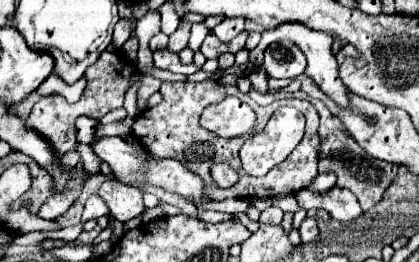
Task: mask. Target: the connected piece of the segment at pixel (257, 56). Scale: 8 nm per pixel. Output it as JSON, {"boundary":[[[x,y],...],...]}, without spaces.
{"boundary":[[[282,23],[282,25],[278,25],[278,27],[274,27],[274,31],[262,31],[262,41],[258,43],[258,47],[256,49],[252,49],[250,51],[250,61],[254,63],[254,65],[260,65],[262,63],[262,53],[264,53],[264,49],[270,45],[270,43],[276,43],[276,41],[282,41],[282,39],[288,39],[288,41],[292,41],[292,43],[296,43],[302,51],[304,51],[304,55],[306,55],[306,59],[308,59],[308,65],[306,65],[306,75],[310,77],[310,79],[314,79],[316,83],[318,83],[318,87],[328,95],[328,97],[332,97],[340,107],[346,107],[346,103],[348,103],[348,99],[346,99],[346,85],[340,81],[340,77],[338,77],[338,63],[336,63],[336,57],[334,57],[334,53],[332,53],[332,37],[330,35],[326,35],[326,33],[322,33],[322,31],[314,31],[314,29],[308,29],[308,27],[302,27],[300,23]]]}

